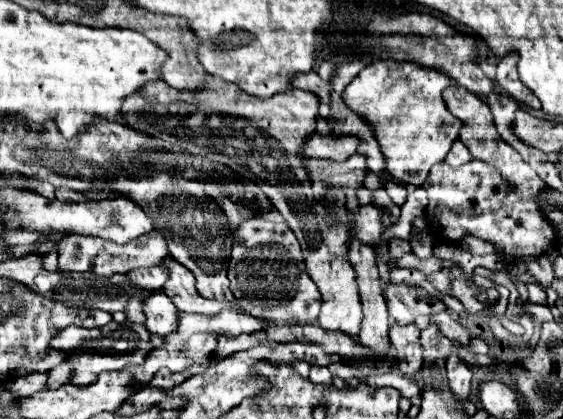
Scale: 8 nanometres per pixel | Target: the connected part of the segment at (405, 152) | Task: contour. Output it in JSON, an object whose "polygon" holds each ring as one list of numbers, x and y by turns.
{"polygon":[[376,59,342,93,344,103,376,127,376,139,386,157,386,173,398,183,422,185,430,167,444,161,460,135,462,123,448,113,438,79,448,77,434,69,422,69,414,61,396,63,392,59]]}

